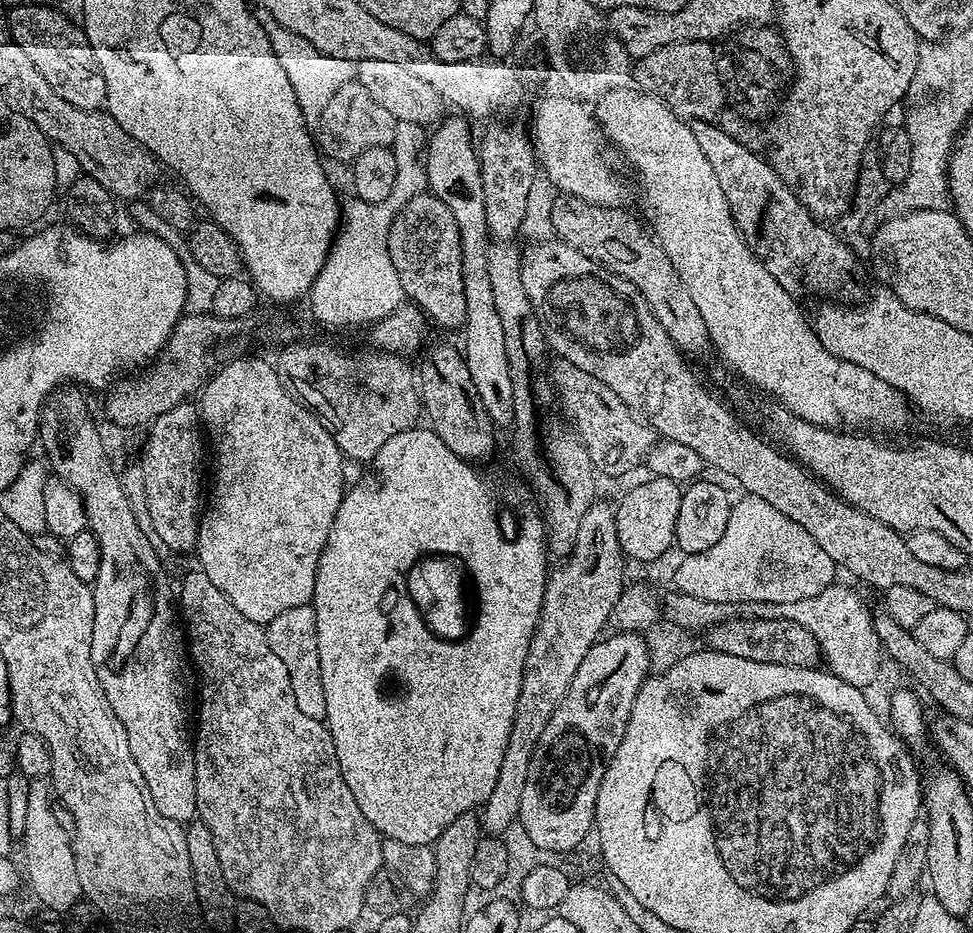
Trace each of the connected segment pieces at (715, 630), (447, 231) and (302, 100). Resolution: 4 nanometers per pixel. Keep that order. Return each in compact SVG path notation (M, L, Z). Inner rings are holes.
M729 618L707 629L707 647L717 652L734 654L738 658L750 658L754 662L774 662L778 666L815 668L821 663L820 643L798 622L781 620L735 620Z
M421 194L396 215L388 239L390 262L398 270L405 297L415 304L429 321L444 328L463 329L467 316L462 268L462 242L458 222L446 202L437 196Z
M255 9L256 21L266 30L266 38L270 38L270 46L274 46L274 54L278 62L282 62L282 70L286 70L290 78L290 86L294 86L294 94L298 98L298 106L304 115L304 121L315 126L318 118L322 118L322 110L330 103L330 98L342 90L342 86L353 83L356 78L356 64L351 60L334 58L330 54L322 54L306 38L294 34L294 30L286 30L282 22L270 14L270 10Z

